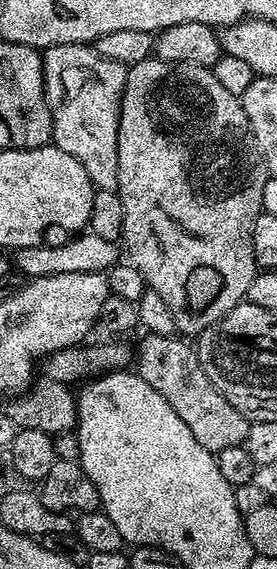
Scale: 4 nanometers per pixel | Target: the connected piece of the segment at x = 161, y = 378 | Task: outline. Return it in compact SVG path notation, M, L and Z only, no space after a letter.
M148 334L143 338L145 340L141 342L140 352L138 348L138 355L134 360L135 371L151 388L158 390L158 394L162 394L162 398L166 398L166 402L170 402L170 406L174 406L174 414L178 414L178 418L182 418L182 422L186 422L190 434L194 434L194 438L198 438L199 444L206 446L206 450L210 450L213 454L226 450L226 446L243 444L250 421L241 412L234 410L234 406L230 406L230 402L226 402L223 394L212 385L210 378L206 378L206 370L202 370L202 362L198 358L195 347L187 339L176 336Z

